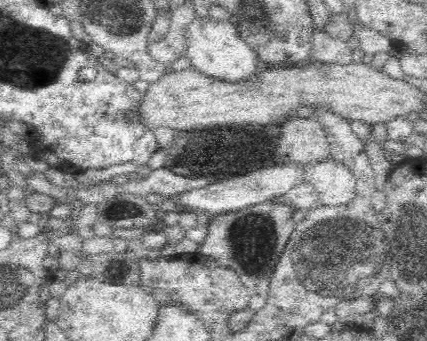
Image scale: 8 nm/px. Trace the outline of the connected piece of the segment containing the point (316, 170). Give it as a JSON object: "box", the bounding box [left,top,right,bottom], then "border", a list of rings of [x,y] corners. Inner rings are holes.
{"box":[308,157,355,207],"border":[[[331,157],[310,167],[308,181],[324,207],[346,204],[355,193],[353,174]]]}

